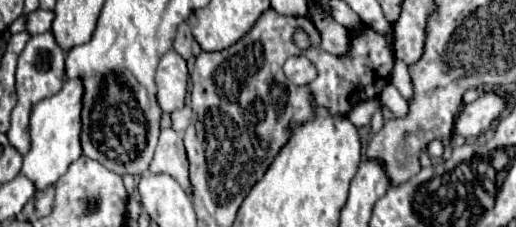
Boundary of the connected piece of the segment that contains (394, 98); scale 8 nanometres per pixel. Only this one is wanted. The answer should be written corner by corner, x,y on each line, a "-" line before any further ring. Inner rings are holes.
388,83
386,89
380,93
380,101
394,113
394,117
408,115
408,103
404,101
404,97
398,93
398,89
392,83

